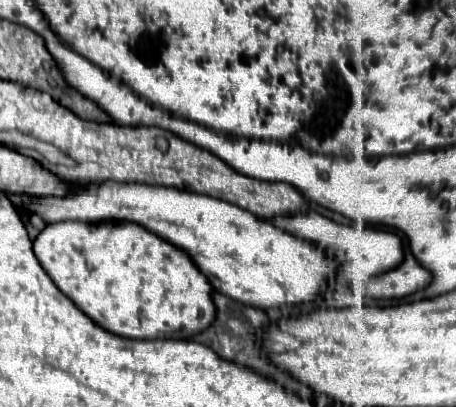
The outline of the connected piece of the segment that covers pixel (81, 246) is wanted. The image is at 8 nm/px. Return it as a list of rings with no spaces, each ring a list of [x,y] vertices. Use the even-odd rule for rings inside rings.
[[[51,223],[33,241],[33,251],[53,283],[89,315],[93,323],[113,335],[127,339],[189,339],[197,331],[203,331],[209,319],[213,319],[213,303],[209,303],[211,287],[205,283],[201,271],[189,263],[189,255],[177,251],[177,247],[169,247],[169,243],[135,223]]]

